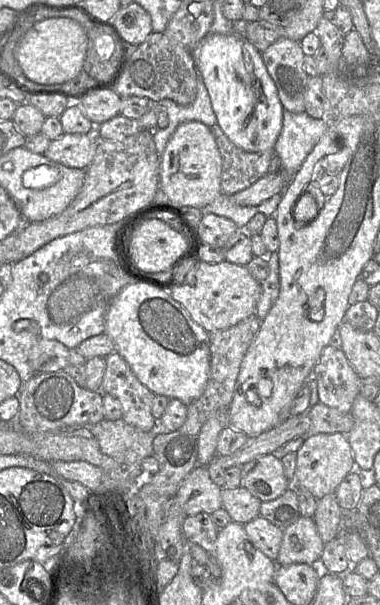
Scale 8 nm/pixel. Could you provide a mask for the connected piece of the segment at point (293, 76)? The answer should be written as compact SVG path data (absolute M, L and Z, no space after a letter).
M281 37L262 52L262 57L283 108L293 113L304 112L309 76L304 70L305 54L300 42Z

